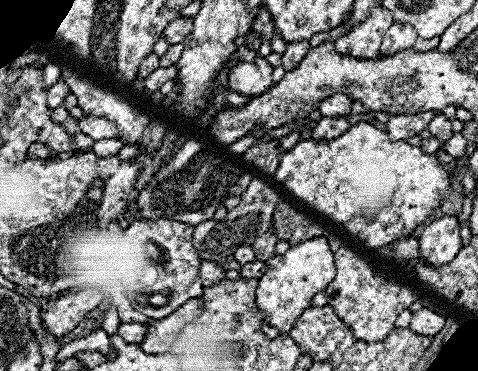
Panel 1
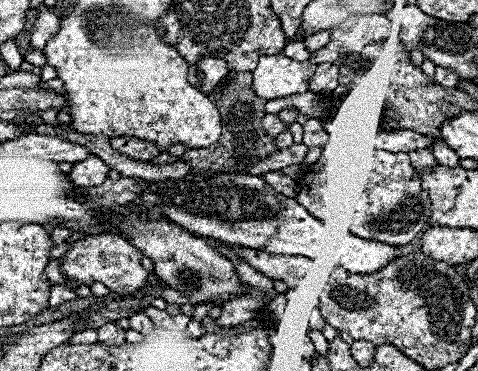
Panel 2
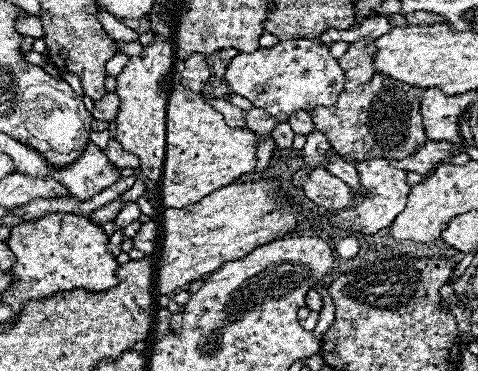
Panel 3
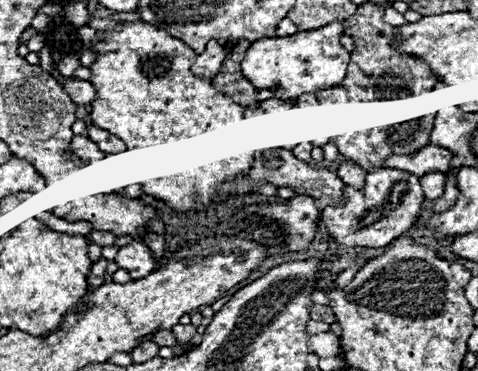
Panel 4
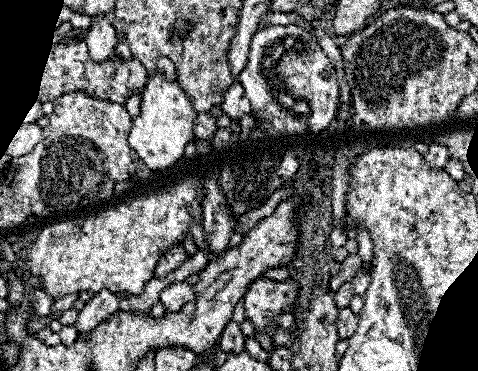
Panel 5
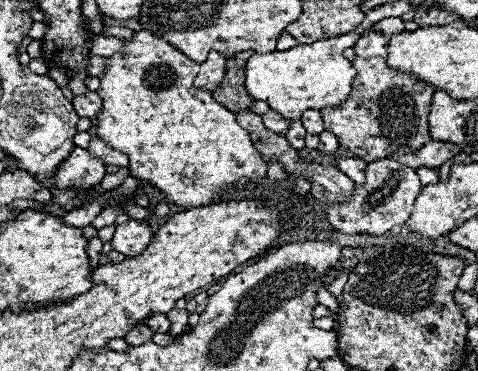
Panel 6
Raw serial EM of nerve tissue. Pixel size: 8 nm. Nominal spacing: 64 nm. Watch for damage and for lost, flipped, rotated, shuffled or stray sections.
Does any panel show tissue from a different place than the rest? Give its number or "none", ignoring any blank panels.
none

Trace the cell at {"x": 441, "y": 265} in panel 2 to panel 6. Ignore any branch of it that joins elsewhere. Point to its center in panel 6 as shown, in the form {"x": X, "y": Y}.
{"x": 400, "y": 324}

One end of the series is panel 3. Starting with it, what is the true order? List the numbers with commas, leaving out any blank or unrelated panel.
3, 6, 4, 1, 5, 2

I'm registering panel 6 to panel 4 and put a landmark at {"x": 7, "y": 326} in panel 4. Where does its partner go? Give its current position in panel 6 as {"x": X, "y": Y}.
{"x": 1, "y": 308}

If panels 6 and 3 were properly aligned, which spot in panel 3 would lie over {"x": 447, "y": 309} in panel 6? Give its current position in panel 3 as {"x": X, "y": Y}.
{"x": 440, "y": 309}

